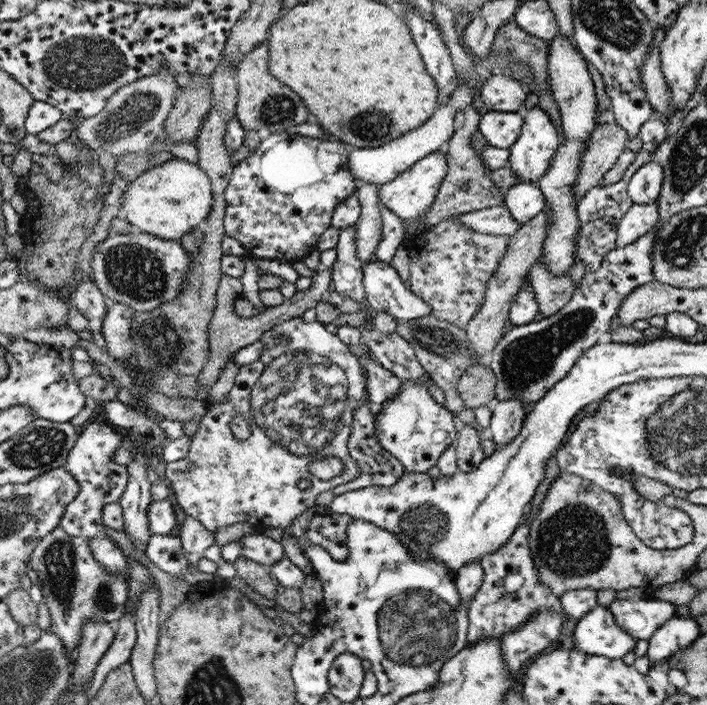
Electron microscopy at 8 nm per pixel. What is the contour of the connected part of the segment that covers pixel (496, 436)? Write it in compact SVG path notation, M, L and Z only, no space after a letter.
M500 400L492 405L493 413L487 433L495 442L495 446L506 446L516 438L524 424L528 414L525 404L521 400Z

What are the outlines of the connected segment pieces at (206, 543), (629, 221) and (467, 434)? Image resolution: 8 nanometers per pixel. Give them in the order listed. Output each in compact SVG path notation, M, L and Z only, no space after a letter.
M186 515L184 522L179 526L184 554L191 567L197 568L198 560L203 557L204 551L214 545L215 533L210 532L199 520Z
M636 204L628 209L628 212L617 224L615 247L628 246L636 240L652 231L652 227L659 221L658 204Z
M464 425L464 429L457 433L454 446L457 452L457 467L462 472L472 472L486 457L478 434L479 431L469 425Z

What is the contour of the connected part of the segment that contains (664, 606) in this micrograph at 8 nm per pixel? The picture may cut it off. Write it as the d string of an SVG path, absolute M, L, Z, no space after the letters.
M656 599L617 600L607 608L616 617L616 623L638 640L650 640L652 633L664 626L670 618L678 617L677 606Z

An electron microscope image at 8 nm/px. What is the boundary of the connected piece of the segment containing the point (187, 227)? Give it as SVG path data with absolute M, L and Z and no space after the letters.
M180 153L177 157L160 164L152 170L142 172L131 182L121 196L121 212L123 217L140 229L160 240L179 242L198 228L198 223L210 216L213 205L213 189L206 172L196 163Z

